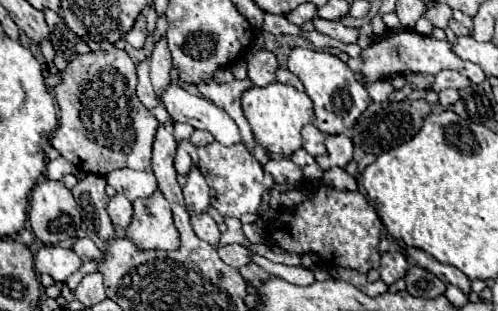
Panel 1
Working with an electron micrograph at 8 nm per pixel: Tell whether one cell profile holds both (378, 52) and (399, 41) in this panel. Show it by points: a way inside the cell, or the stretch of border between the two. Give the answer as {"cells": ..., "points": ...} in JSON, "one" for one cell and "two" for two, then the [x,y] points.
{"cells":"one","points":[[388,49]]}

